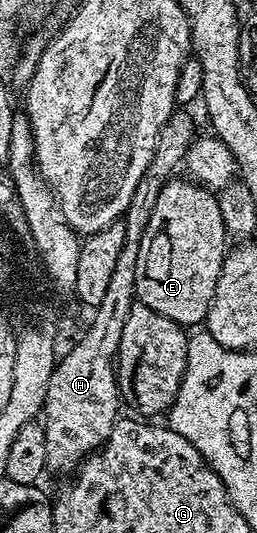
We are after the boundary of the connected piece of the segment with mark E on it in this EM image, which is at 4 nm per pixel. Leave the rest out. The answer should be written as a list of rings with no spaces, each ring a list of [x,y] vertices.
[[[190,178],[182,179],[169,179],[157,194],[157,206],[153,206],[153,214],[149,214],[149,226],[145,226],[141,250],[137,250],[135,294],[138,303],[149,306],[149,310],[157,310],[157,314],[165,314],[165,318],[173,322],[184,326],[202,325],[217,290],[223,259],[229,251],[229,233],[221,218],[216,193]]]

